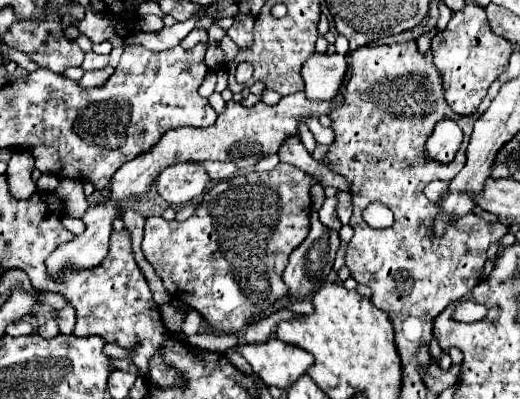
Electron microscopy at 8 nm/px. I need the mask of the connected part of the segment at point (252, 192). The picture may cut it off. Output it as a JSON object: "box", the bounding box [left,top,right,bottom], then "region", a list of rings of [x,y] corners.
{"box":[143,163,317,333],"region":[[[279,163],[271,173],[249,173],[245,179],[247,185],[243,185],[243,189],[235,189],[235,177],[215,183],[203,195],[197,211],[187,221],[165,221],[163,217],[149,217],[145,223],[143,251],[147,261],[163,279],[165,289],[187,307],[199,311],[203,319],[219,333],[241,331],[249,319],[287,295],[281,273],[291,251],[297,249],[309,233],[309,187],[317,183],[313,177],[307,177],[307,173],[283,163]]]}

